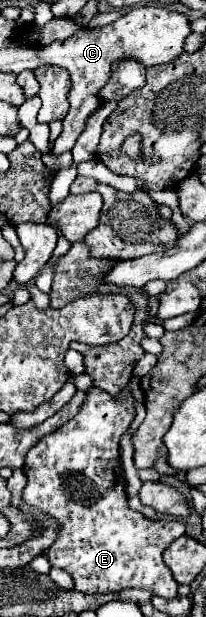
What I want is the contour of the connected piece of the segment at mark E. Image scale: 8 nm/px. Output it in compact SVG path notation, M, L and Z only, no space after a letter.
M91 388L81 410L67 424L45 436L37 446L33 446L33 450L29 450L23 466L23 472L27 476L25 502L31 508L47 510L61 524L57 542L43 556L49 558L53 566L63 568L73 576L75 590L85 594L107 594L125 588L143 588L171 600L177 596L177 582L163 562L163 552L171 542L185 534L185 528L177 520L147 520L143 514L127 506L119 438L131 426L133 418L135 408L131 404L129 388L121 392L121 400L113 400L101 388Z

